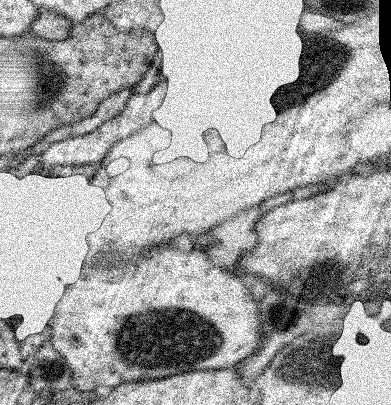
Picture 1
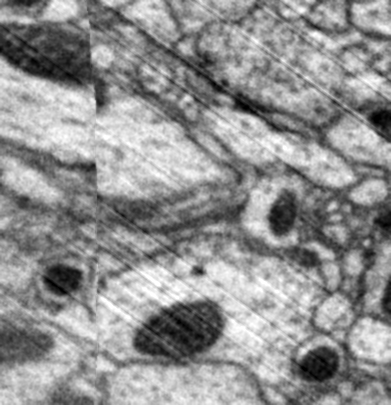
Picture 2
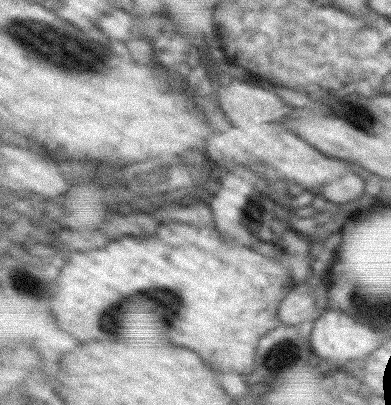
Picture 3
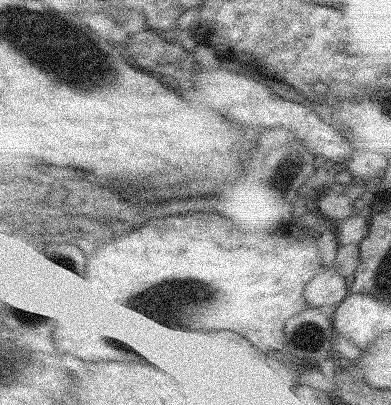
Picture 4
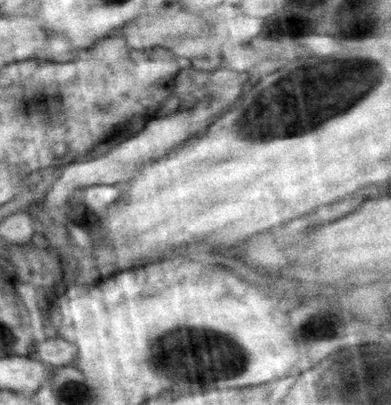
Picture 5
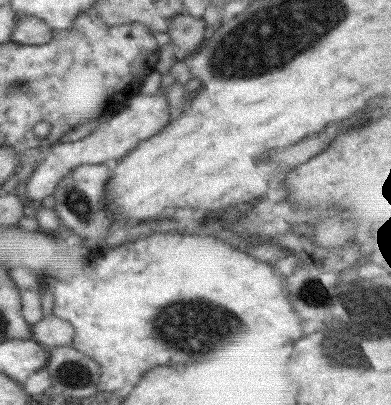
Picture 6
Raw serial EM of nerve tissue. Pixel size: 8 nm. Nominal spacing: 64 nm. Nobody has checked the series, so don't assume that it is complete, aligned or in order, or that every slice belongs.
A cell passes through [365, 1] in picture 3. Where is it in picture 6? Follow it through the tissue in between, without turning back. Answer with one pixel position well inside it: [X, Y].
[30, 30]

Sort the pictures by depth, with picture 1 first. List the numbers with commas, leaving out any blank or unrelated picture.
1, 5, 6, 4, 2, 3

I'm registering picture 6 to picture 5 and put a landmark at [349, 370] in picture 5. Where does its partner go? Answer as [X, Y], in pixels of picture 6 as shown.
[343, 336]

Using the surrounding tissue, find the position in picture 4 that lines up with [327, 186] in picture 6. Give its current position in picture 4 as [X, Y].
[22, 204]

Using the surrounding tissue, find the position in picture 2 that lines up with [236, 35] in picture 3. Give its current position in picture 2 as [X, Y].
[223, 60]

